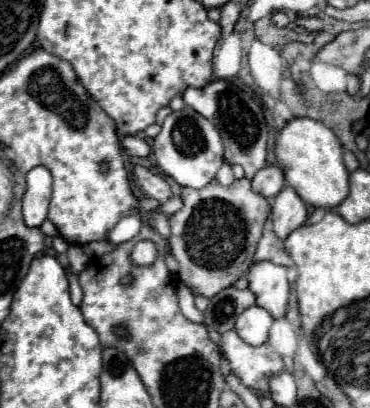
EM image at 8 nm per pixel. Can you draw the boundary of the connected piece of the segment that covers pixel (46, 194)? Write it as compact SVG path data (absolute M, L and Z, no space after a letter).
M36 166L26 174L26 192L22 198L22 214L28 226L40 226L46 220L52 196L52 174L44 166Z

